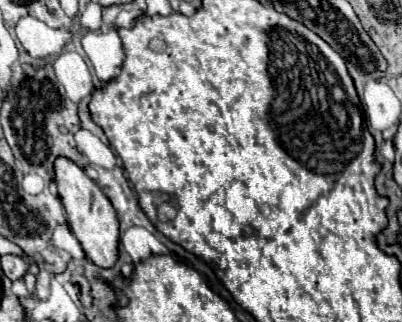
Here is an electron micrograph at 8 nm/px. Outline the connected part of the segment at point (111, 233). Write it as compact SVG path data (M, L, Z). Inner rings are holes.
M60 157L60 161L56 161L54 173L56 173L54 181L58 185L60 199L70 217L70 229L80 241L86 257L98 267L104 269L114 267L114 263L118 261L118 219L116 219L116 211L112 209L112 203L88 175L66 157Z

